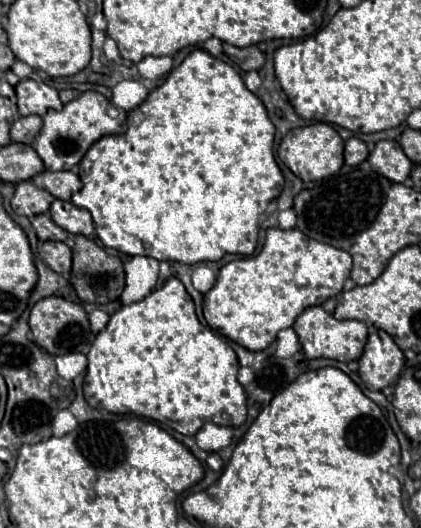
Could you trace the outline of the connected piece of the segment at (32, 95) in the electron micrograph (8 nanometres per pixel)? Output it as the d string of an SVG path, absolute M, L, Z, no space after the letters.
M20 80L16 84L16 96L18 96L18 112L22 116L28 114L44 116L44 112L48 112L50 108L60 110L64 106L54 88L36 80Z

